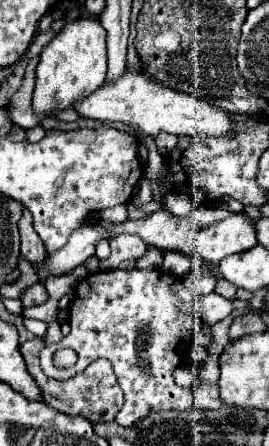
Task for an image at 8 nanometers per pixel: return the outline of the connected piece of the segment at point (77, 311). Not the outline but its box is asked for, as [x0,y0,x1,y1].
[40,270,222,426]

